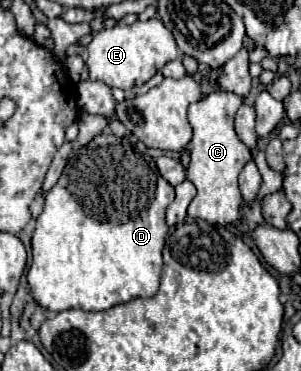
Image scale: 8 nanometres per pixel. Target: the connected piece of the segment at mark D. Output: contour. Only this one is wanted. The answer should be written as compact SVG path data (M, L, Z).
M97 135L81 147L65 165L63 175L47 191L41 215L33 231L33 263L27 283L33 299L49 311L83 309L105 311L135 297L153 297L161 279L161 251L167 237L165 209L173 201L175 189L159 175L155 161L137 151L129 141L115 135Z

